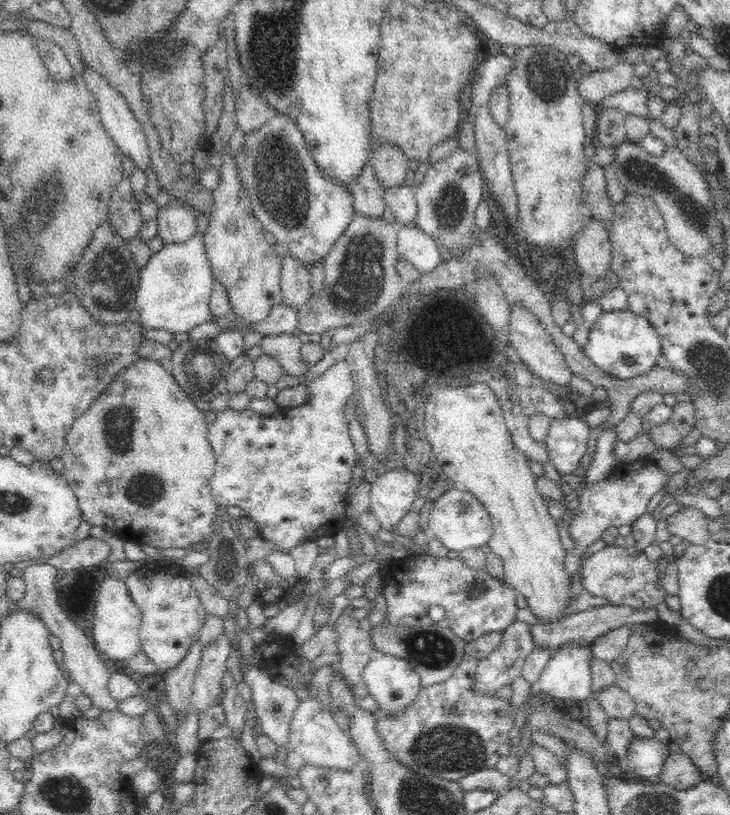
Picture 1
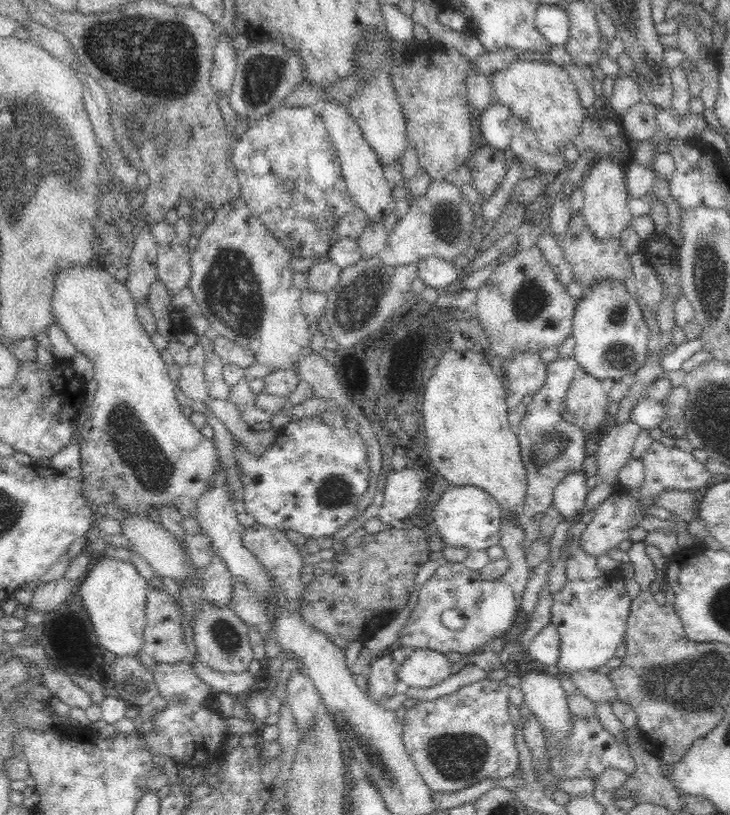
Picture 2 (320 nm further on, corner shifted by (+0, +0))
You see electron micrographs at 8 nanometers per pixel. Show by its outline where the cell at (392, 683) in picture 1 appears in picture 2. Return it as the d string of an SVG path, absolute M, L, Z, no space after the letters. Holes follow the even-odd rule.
M415 649L407 652L398 679L397 692L408 688L432 688L452 676L450 659L442 652L428 649Z

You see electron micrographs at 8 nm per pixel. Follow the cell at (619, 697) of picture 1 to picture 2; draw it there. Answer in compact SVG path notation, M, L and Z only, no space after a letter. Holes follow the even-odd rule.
M580 670L566 674L572 680L576 690L587 696L592 702L607 702L617 698L616 689L611 684L610 676L597 670Z

